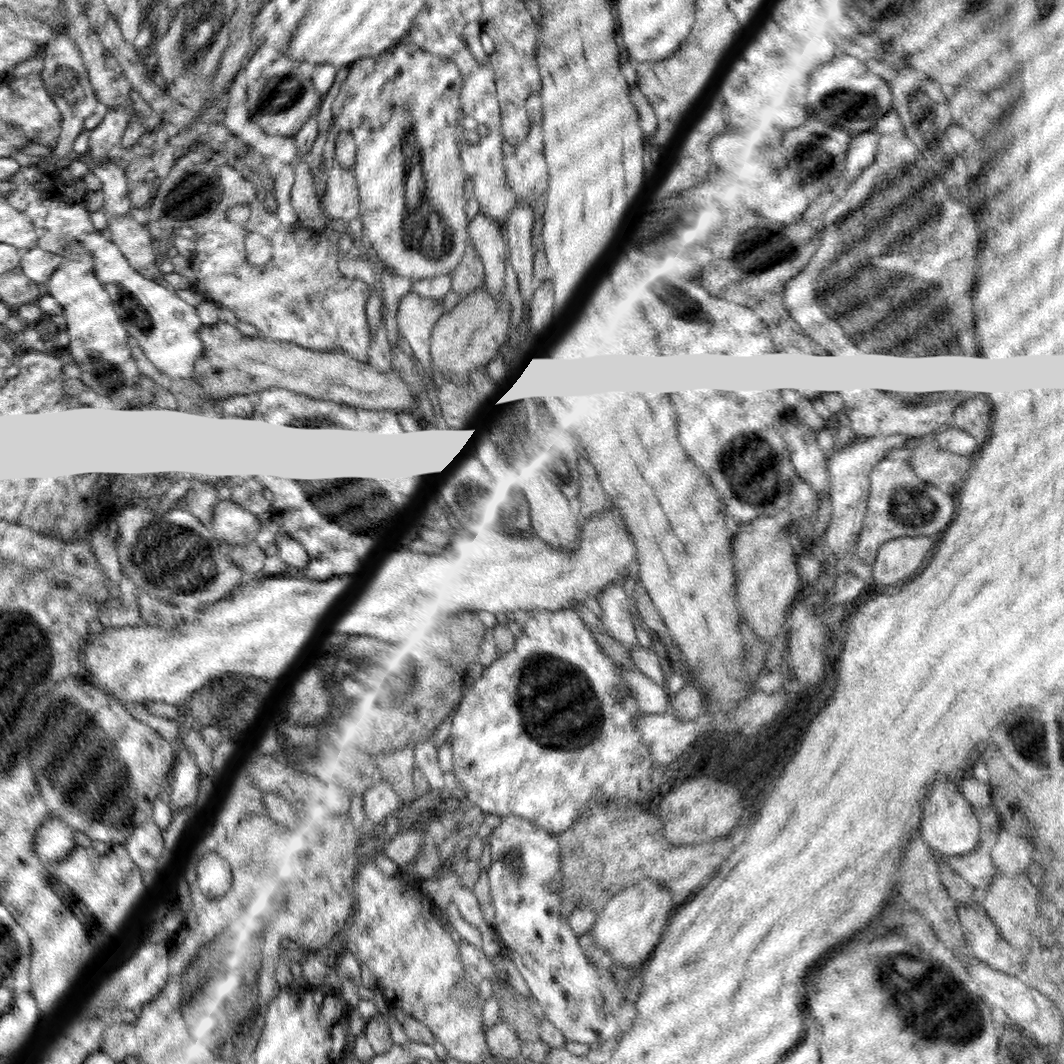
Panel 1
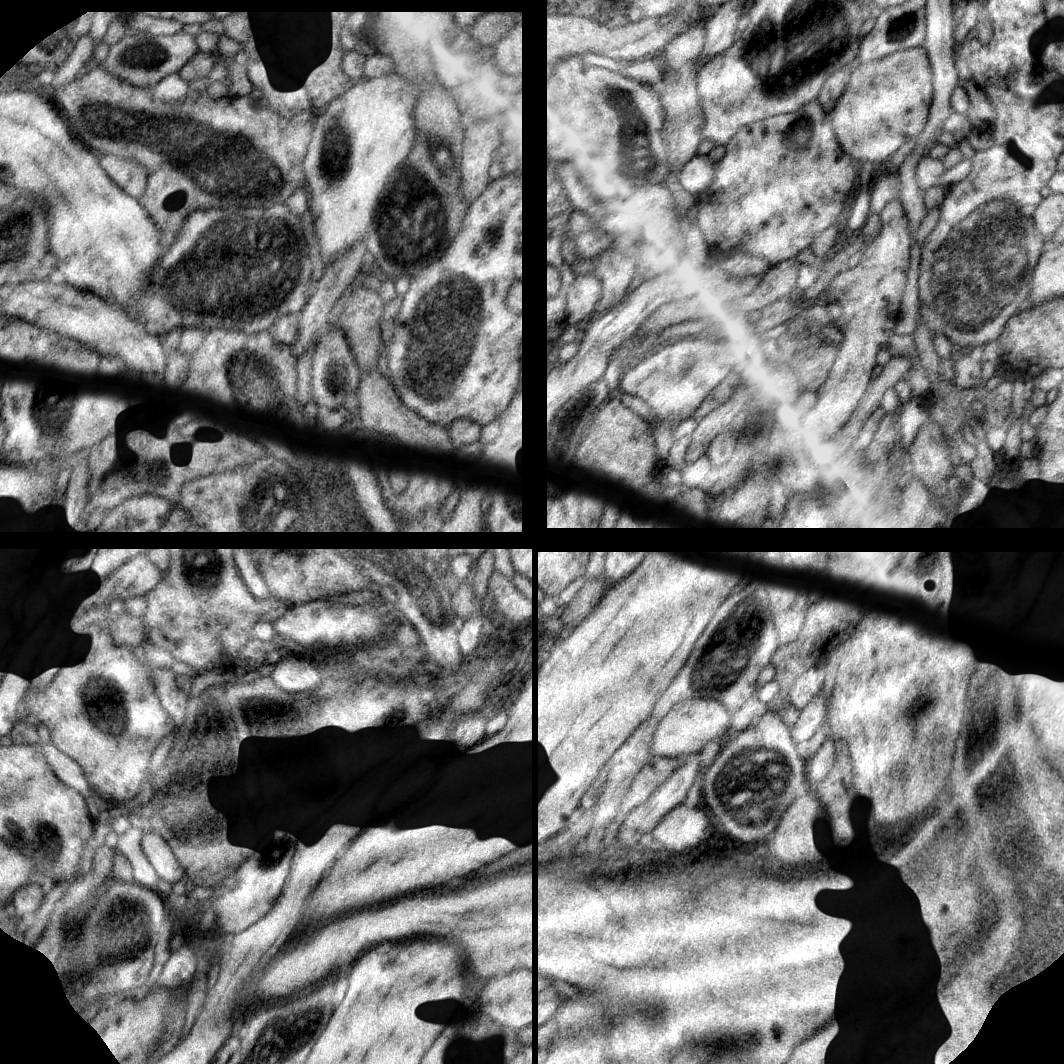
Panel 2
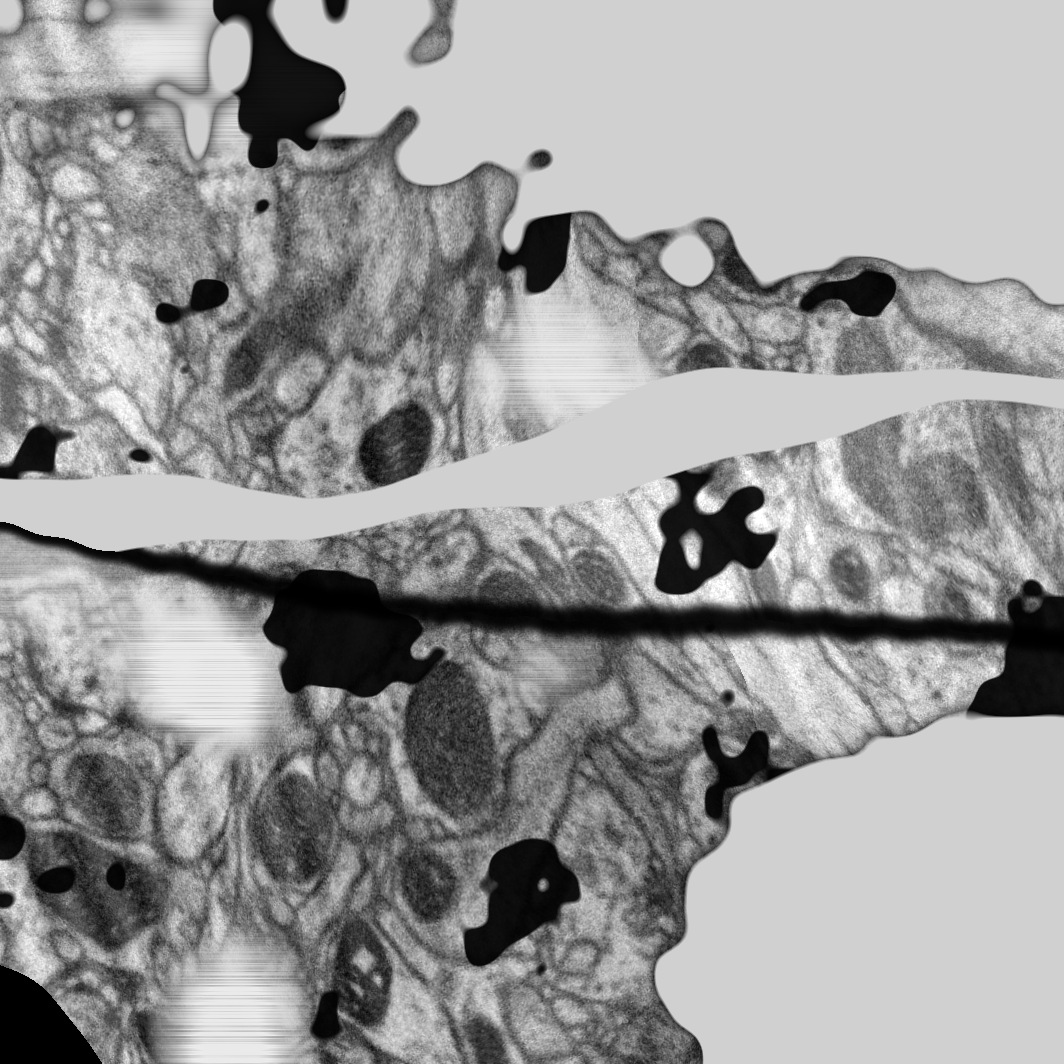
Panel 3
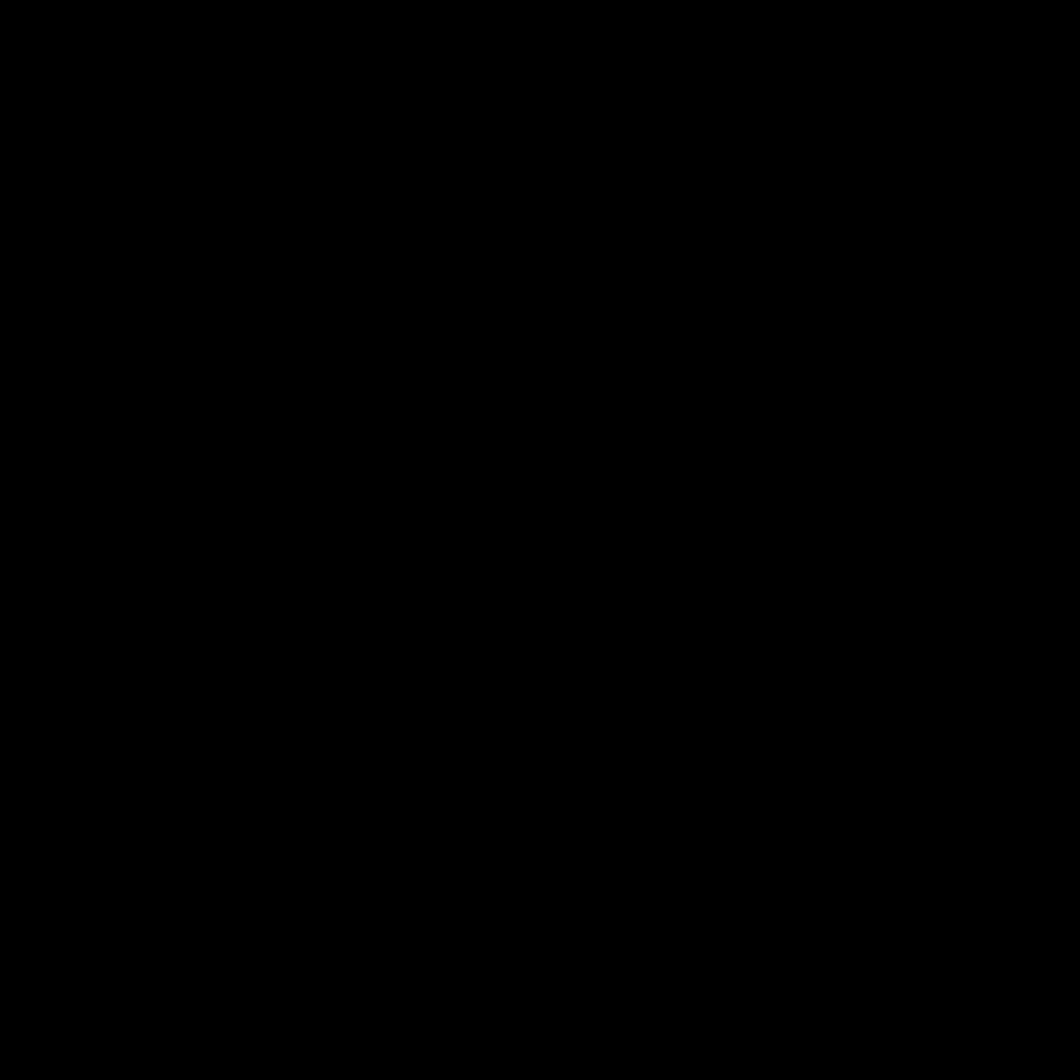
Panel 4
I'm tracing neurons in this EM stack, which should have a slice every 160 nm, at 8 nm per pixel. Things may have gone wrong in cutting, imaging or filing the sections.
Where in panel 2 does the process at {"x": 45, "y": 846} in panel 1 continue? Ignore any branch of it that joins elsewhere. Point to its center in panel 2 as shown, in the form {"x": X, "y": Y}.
{"x": 52, "y": 305}

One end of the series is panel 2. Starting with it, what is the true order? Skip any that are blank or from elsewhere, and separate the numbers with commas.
2, 3, 1

